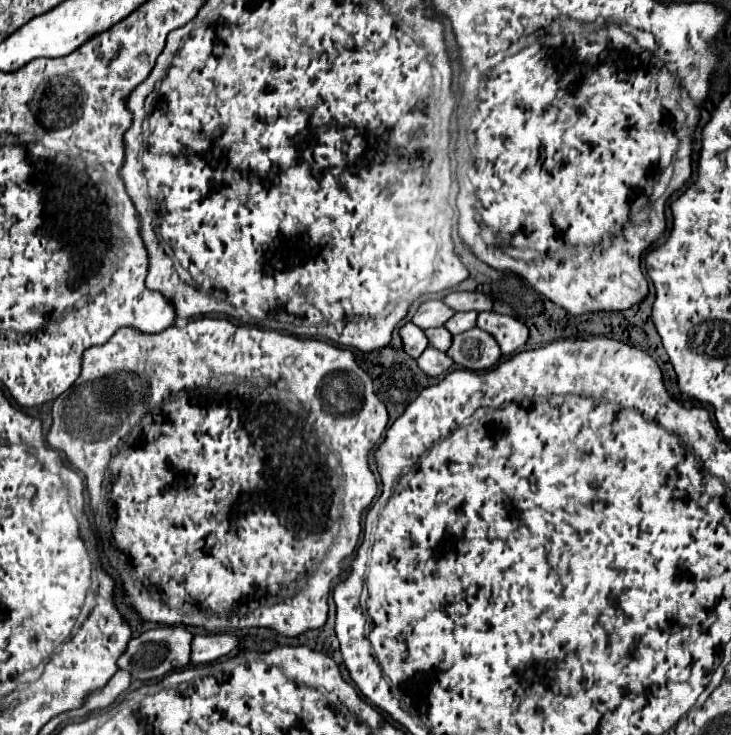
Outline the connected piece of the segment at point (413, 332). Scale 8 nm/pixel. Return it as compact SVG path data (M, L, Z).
M406 322L404 326L400 326L400 338L402 338L404 352L412 358L418 358L428 346L428 338L424 336L424 330L414 326L412 322Z

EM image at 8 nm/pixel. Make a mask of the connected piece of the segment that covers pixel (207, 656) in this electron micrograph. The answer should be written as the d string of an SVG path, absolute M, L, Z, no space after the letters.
M208 634L208 636L194 636L190 646L190 664L206 664L220 656L226 656L238 640L228 634Z

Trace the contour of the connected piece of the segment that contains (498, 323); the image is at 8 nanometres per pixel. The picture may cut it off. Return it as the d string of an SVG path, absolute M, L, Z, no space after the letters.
M480 312L476 326L480 330L484 328L484 332L494 336L502 354L510 354L518 350L528 340L528 326L512 316L502 316L496 312Z

